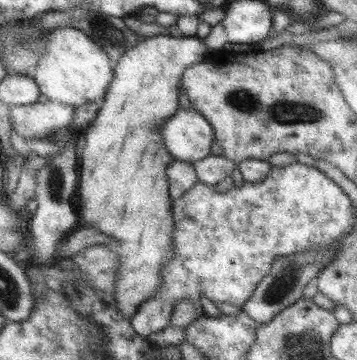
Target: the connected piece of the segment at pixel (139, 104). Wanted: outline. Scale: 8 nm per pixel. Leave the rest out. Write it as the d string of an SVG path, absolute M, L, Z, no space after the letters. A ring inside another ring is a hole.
M156 35L151 38L142 38L142 40L128 52L125 52L123 56L119 56L119 60L115 62L112 66L113 77L111 77L111 83L105 91L105 96L101 98L101 106L97 115L91 123L91 126L87 128L85 135L80 138L80 148L78 150L78 187L76 188L75 203L76 212L79 216L79 226L78 228L97 228L97 232L105 234L107 238L113 240L114 252L117 256L117 279L115 279L115 287L113 287L113 302L115 302L115 308L117 312L121 314L121 318L125 320L130 320L131 316L135 314L138 306L147 298L153 297L155 291L159 289L159 269L161 265L165 265L167 259L171 260L172 256L172 242L171 233L173 233L173 216L171 216L171 201L169 196L169 190L167 190L167 174L165 174L165 169L167 165L171 163L171 156L163 142L161 142L161 134L159 134L159 127L163 121L168 120L179 108L177 100L177 91L180 86L180 76L183 71L188 66L197 64L201 61L205 61L211 52L208 51L206 45L196 36L181 36L180 38L172 38L171 36Z

